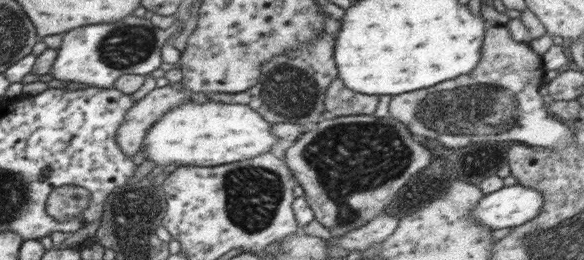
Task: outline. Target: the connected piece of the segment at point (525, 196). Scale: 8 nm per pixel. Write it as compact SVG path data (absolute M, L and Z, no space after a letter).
M518 183L484 195L469 212L469 217L483 227L505 229L531 221L539 214L541 206L543 193Z

